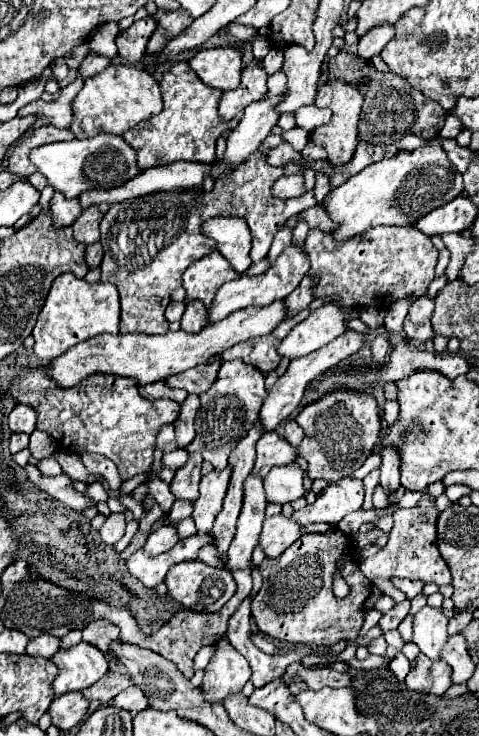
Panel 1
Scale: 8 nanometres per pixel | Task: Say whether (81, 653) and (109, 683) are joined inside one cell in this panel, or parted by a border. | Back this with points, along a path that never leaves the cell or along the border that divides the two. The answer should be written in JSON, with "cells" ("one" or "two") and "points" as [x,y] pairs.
{"cells":"two","points":[[81,691],[98,682],[104,674],[108,673],[110,668]]}

